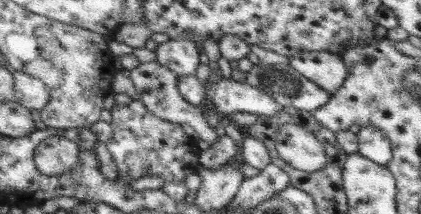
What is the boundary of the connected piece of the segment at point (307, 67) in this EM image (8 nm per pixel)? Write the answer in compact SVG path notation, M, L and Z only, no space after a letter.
M304 51L298 56L288 56L290 66L308 80L334 94L350 74L340 54L324 51Z

